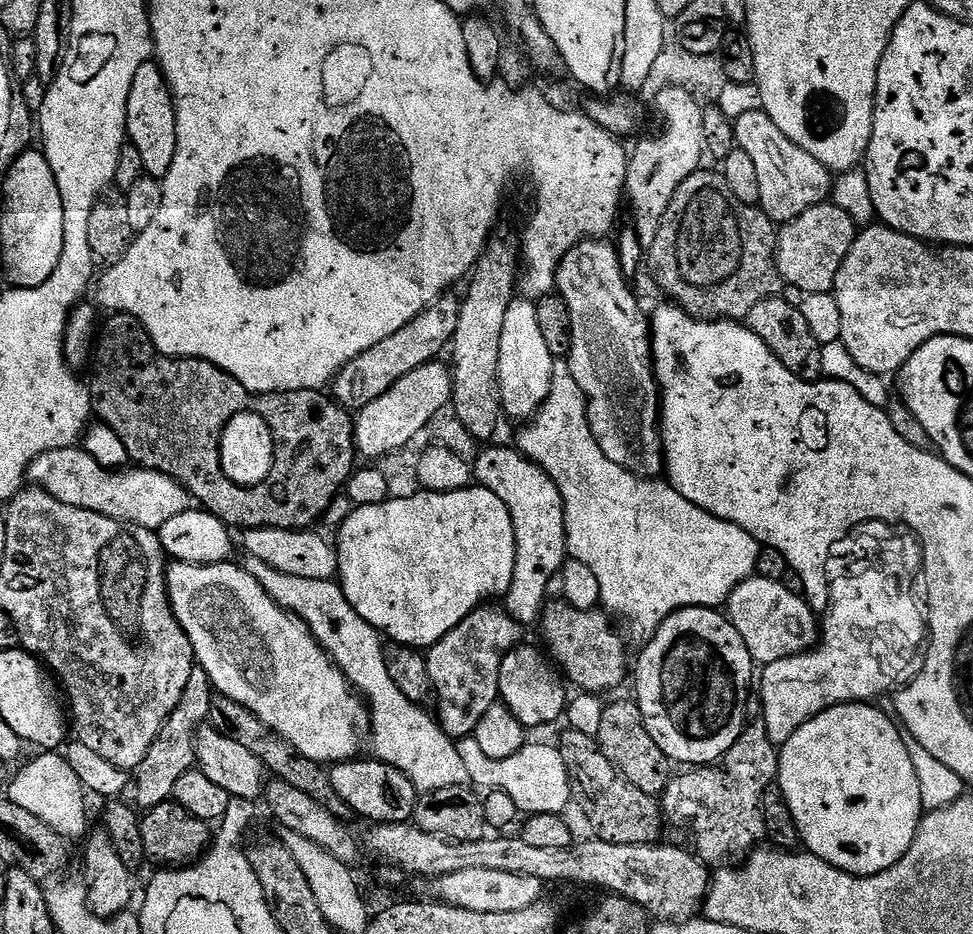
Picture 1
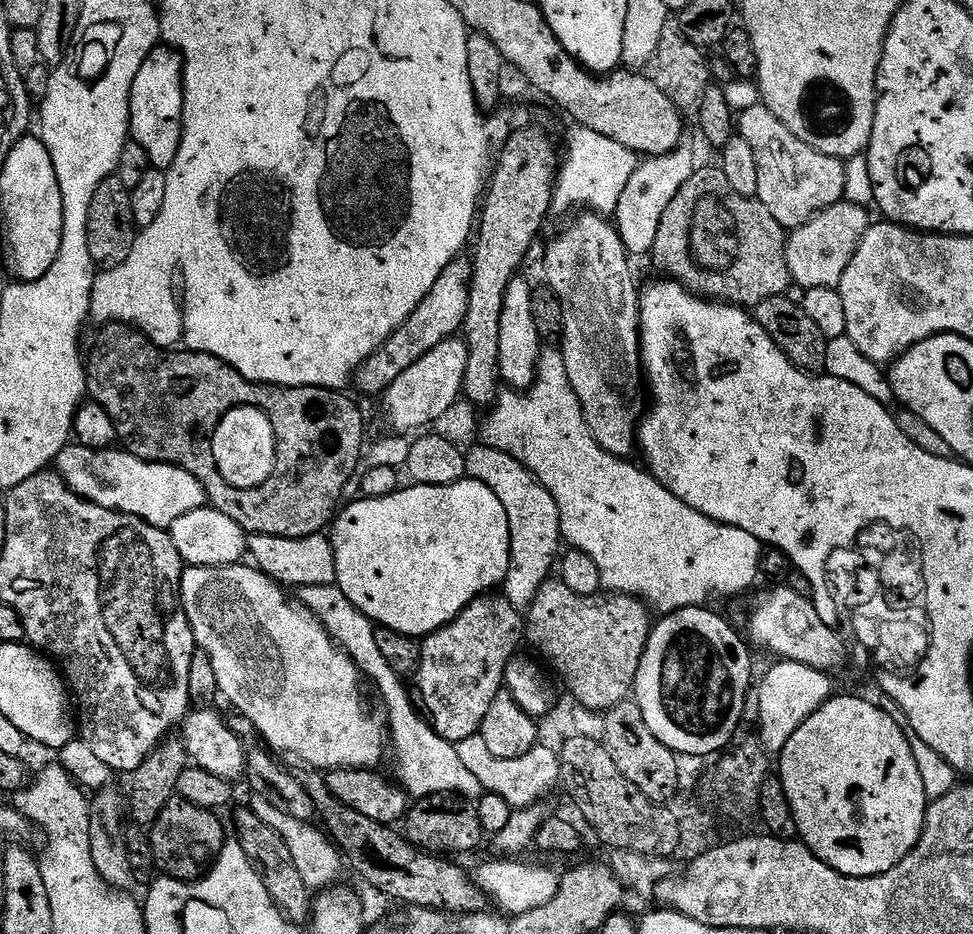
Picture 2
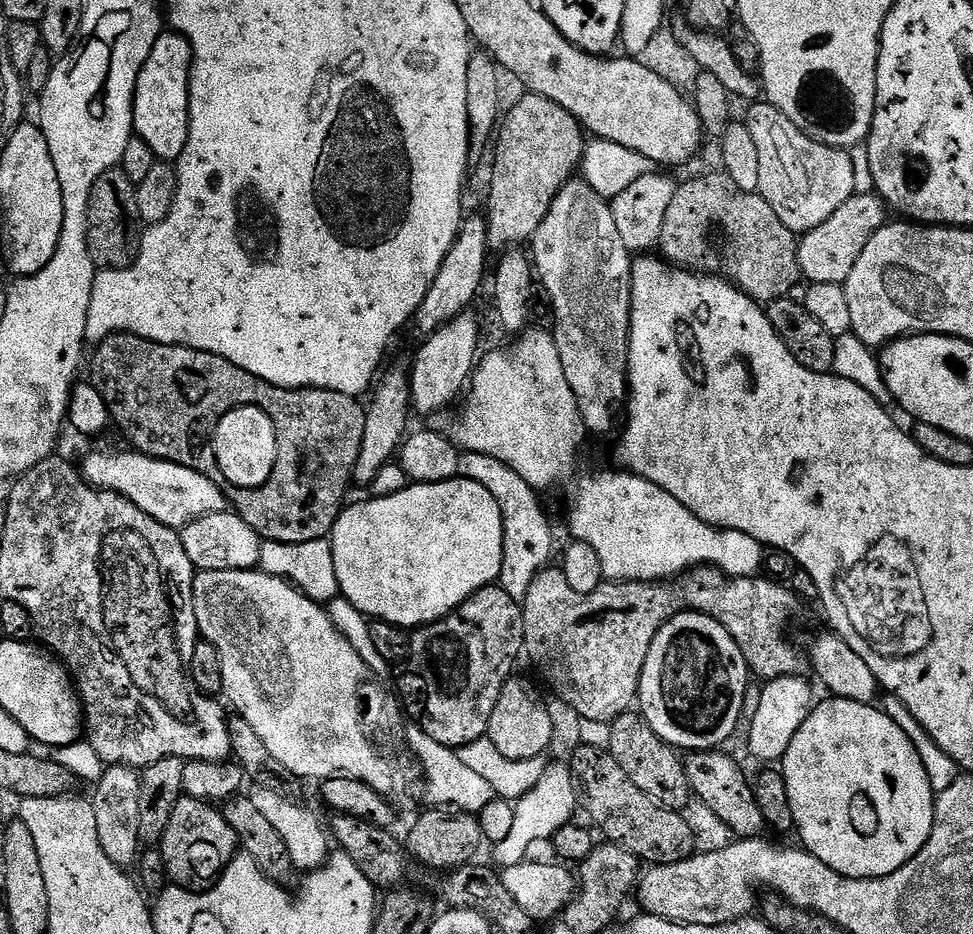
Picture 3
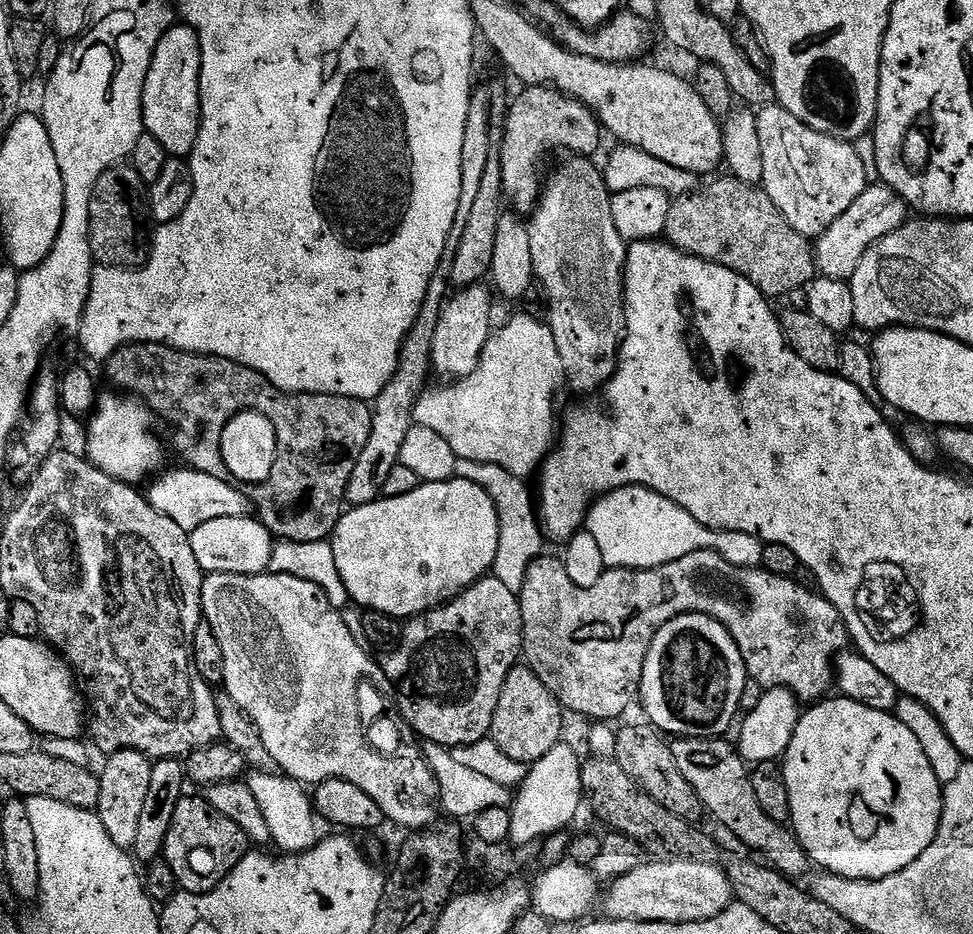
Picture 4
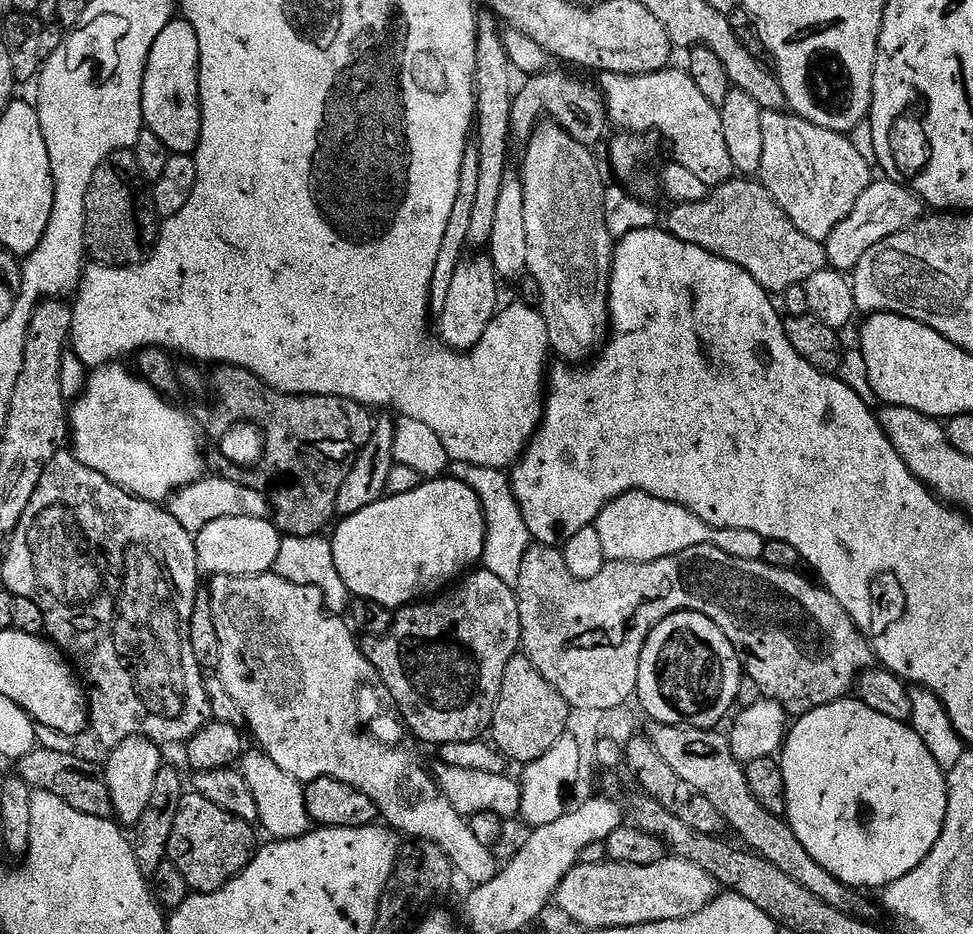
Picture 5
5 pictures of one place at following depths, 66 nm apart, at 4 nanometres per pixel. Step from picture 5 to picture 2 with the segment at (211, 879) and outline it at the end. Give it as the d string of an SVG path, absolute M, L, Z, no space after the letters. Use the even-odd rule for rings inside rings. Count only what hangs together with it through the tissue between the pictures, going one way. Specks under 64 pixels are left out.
M173 796L150 826L150 843L156 859L156 867L169 880L199 880L216 855L224 849L226 833L224 824L215 811L199 808L186 802L181 796Z

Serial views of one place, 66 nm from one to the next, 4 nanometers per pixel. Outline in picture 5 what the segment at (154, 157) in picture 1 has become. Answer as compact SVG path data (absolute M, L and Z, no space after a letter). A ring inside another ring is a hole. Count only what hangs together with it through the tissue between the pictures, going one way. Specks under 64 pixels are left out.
M186 19L171 20L166 30L154 38L154 46L150 46L150 58L142 82L142 114L145 129L166 145L169 153L177 156L195 153L202 134L200 51L198 34Z

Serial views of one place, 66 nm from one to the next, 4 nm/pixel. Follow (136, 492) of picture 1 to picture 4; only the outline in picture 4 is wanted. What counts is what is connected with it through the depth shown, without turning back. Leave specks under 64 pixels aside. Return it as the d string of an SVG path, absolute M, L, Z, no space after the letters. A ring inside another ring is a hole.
M192 466L183 467L177 472L165 471L157 475L147 485L149 488L146 488L146 498L150 506L154 506L154 510L166 514L166 518L174 518L174 522L178 522L184 532L191 534L196 527L213 521L214 518L242 518L253 515L252 502L243 487L232 482L227 484L222 477L211 476L208 472L196 472L200 470Z

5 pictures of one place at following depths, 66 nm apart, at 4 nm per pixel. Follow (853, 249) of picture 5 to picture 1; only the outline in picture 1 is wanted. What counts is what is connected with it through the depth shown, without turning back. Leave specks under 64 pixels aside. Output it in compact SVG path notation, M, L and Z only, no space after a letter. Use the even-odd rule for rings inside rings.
M825 202L806 210L798 218L794 218L788 224L779 229L776 238L776 265L780 271L780 277L785 284L798 286L803 292L832 292L836 286L838 270L842 262L846 262L846 254L850 254L850 246L856 241L858 225L852 220L850 214L831 202Z

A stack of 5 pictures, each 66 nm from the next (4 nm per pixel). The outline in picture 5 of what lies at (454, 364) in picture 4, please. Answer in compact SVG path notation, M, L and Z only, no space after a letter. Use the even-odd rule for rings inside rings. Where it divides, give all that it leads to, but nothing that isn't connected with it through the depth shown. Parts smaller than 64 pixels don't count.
M476 254L473 256L476 256L473 260L471 258L461 260L458 270L454 270L454 279L452 285L450 285L450 295L446 298L446 306L438 309L438 316L440 316L439 339L453 350L469 350L475 347L498 313L498 305L496 306L496 303L500 300L501 277L496 275L491 257L487 254Z

